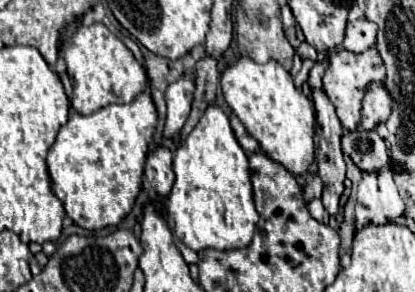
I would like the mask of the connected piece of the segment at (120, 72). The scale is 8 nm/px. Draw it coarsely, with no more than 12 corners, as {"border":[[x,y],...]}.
{"border":[[101,22],[63,46],[71,104],[93,114],[147,90],[131,50]]}

